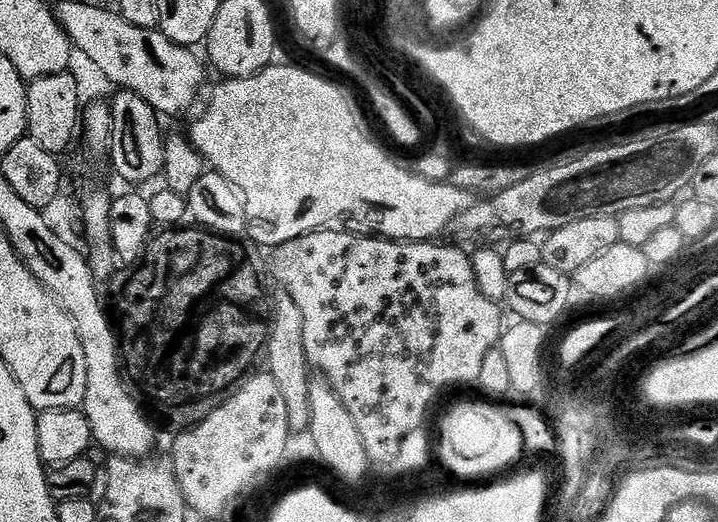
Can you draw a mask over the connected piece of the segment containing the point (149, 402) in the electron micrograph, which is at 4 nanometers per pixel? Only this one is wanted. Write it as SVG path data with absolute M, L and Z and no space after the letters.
M185 227L183 230L164 230L149 243L145 248L142 259L135 265L132 277L128 285L120 292L116 300L116 313L111 313L110 319L116 333L116 345L120 348L120 367L126 381L126 387L136 399L136 404L157 425L160 424L184 424L180 426L195 426L201 420L210 415L218 406L222 406L236 391L241 384L253 375L256 363L261 363L266 352L268 333L270 331L270 312L264 309L264 288L260 285L260 276L256 273L254 265L248 261L248 256L239 248L237 241L232 238L217 236L214 232L201 230L199 227Z

